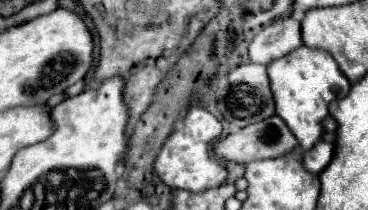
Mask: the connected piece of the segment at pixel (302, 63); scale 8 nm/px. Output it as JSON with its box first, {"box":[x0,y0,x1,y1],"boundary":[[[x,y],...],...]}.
{"box":[267,46,351,150],"boundary":[[[307,46],[297,48],[295,52],[273,60],[267,66],[267,74],[271,80],[271,90],[277,104],[277,116],[285,120],[289,130],[299,142],[301,150],[311,150],[323,136],[323,120],[329,114],[329,102],[343,98],[351,84],[337,68],[335,60],[327,56],[323,50],[313,50]]]}

